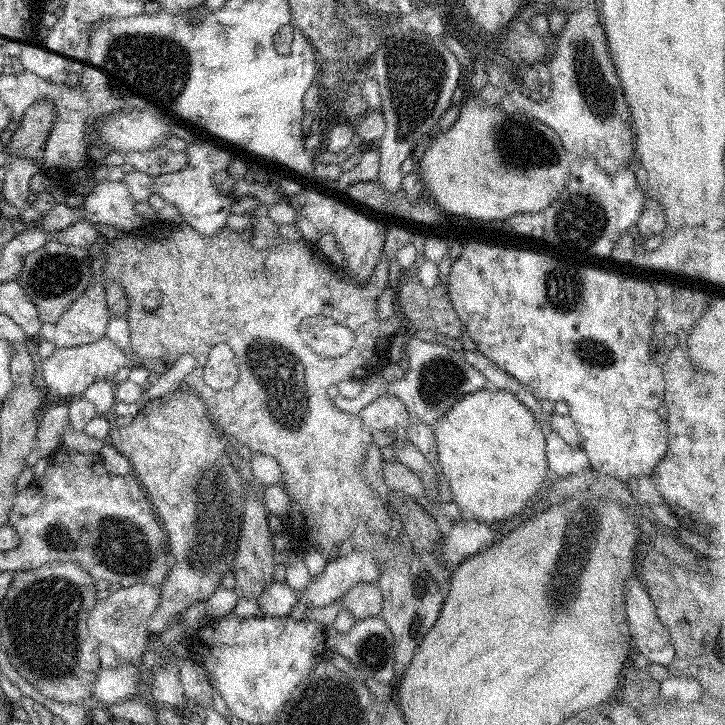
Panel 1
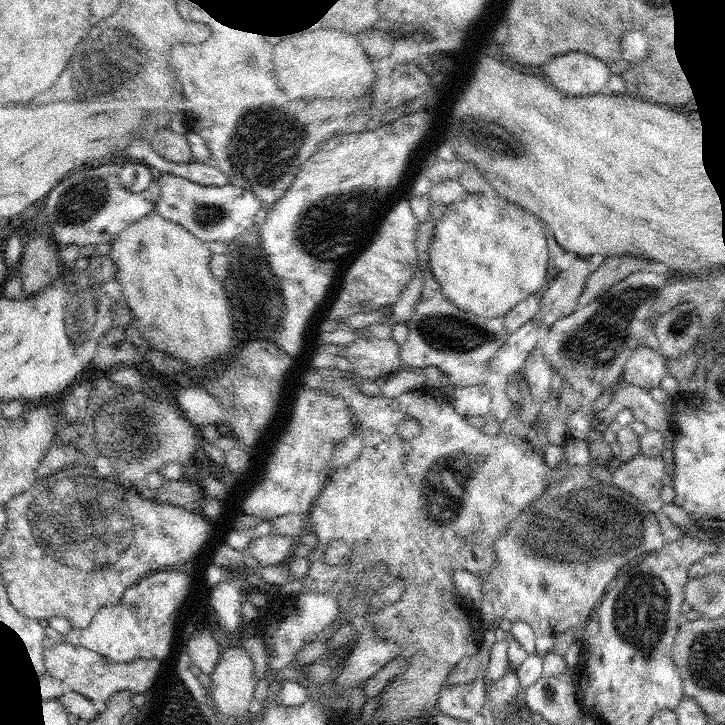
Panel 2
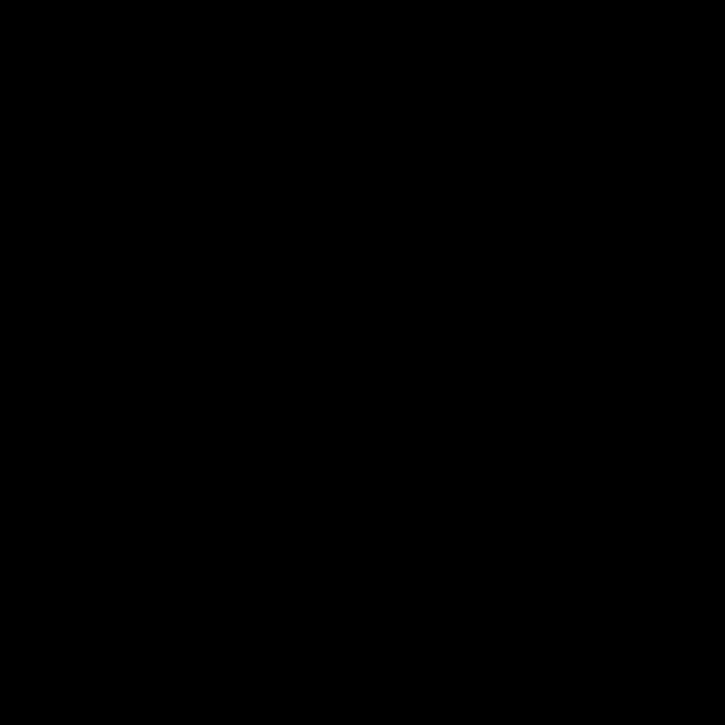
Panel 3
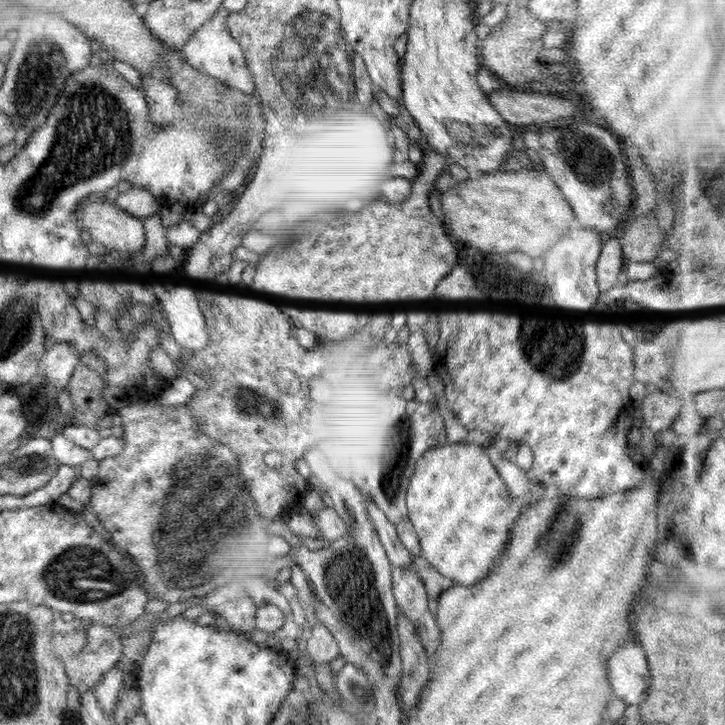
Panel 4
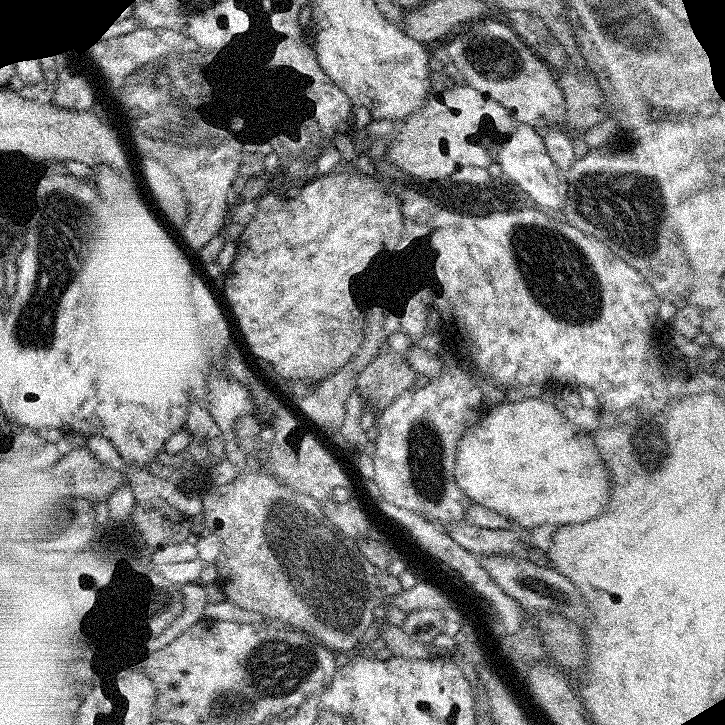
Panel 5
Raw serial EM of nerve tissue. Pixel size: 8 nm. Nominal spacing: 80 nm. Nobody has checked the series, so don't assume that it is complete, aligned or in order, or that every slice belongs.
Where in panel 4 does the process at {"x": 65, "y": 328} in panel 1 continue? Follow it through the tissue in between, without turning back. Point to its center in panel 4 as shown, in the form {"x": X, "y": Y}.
{"x": 59, "y": 363}

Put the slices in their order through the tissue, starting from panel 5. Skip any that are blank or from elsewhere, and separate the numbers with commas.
5, 4, 2, 1

